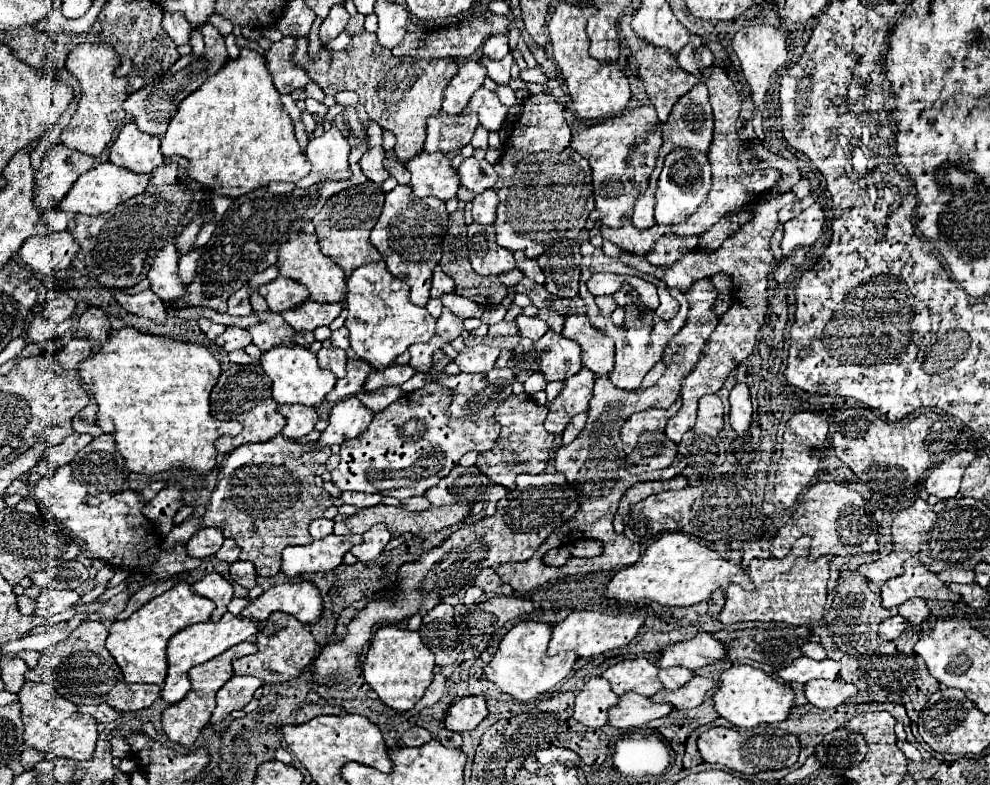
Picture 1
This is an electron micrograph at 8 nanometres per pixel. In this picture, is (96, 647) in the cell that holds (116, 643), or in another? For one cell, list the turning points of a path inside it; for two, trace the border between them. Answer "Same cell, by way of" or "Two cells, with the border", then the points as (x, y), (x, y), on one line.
Two cells, with the border (108, 625), (109, 635), (106, 639), (106, 649), (116, 659), (116, 663), (120, 666), (124, 674), (124, 681), (126, 682)

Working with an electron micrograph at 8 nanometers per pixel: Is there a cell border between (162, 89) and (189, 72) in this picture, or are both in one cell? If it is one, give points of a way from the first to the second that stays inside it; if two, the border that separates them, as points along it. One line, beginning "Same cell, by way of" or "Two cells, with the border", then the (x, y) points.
Same cell, by way of (177, 82)

